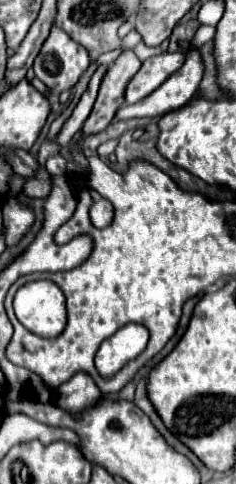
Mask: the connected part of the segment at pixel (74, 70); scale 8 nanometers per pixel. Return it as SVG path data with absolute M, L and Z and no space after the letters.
M52 23L50 35L42 45L38 59L34 61L36 77L46 83L52 93L60 95L78 83L88 65L88 51Z

